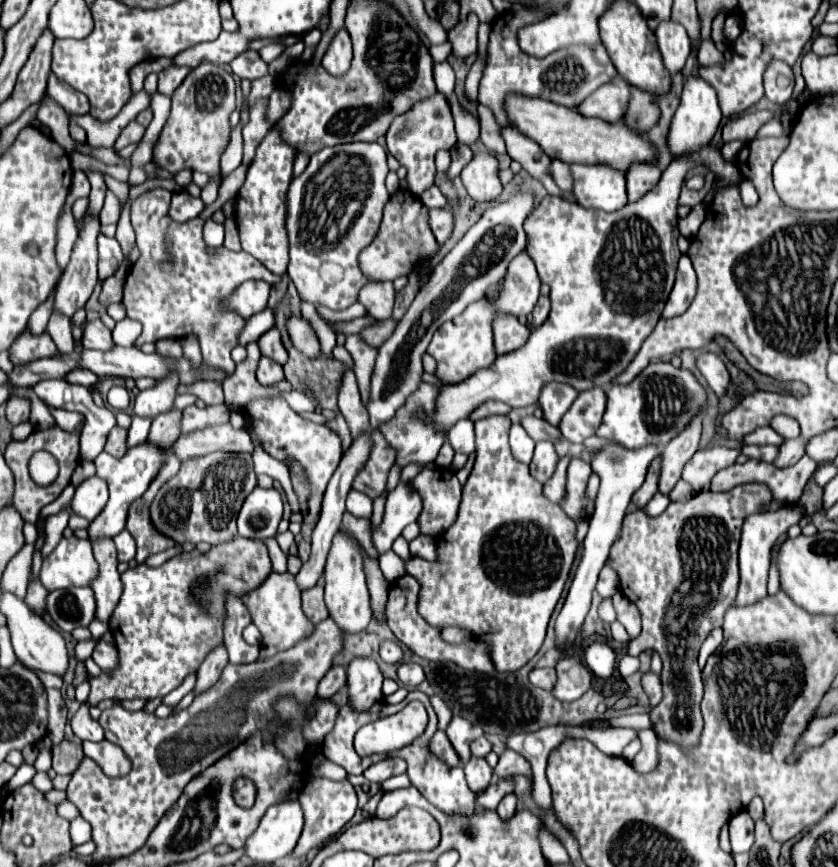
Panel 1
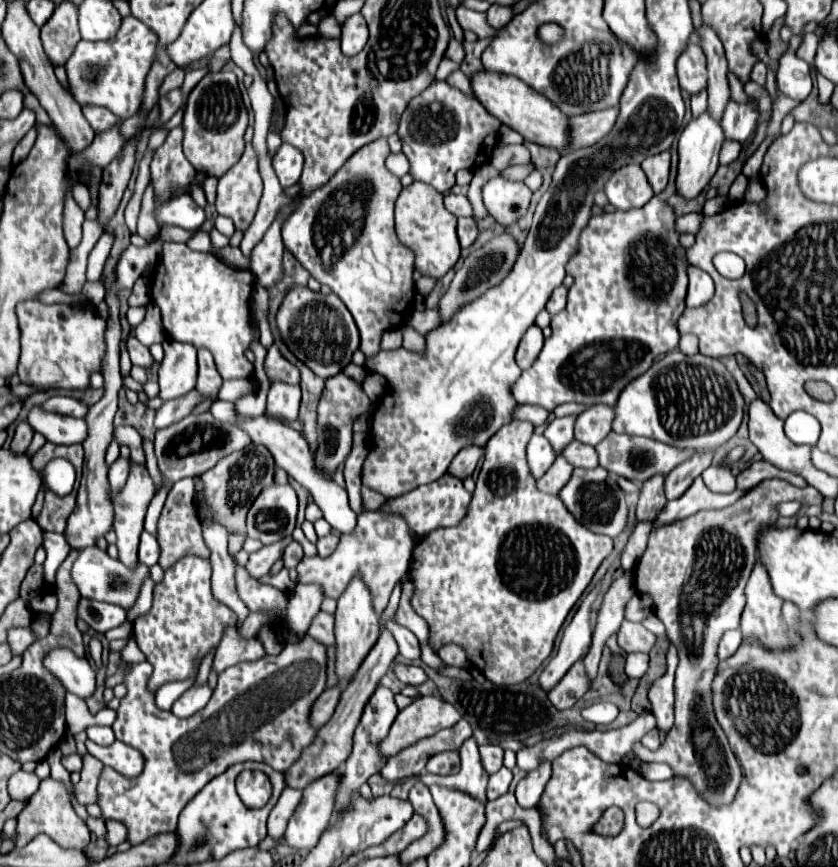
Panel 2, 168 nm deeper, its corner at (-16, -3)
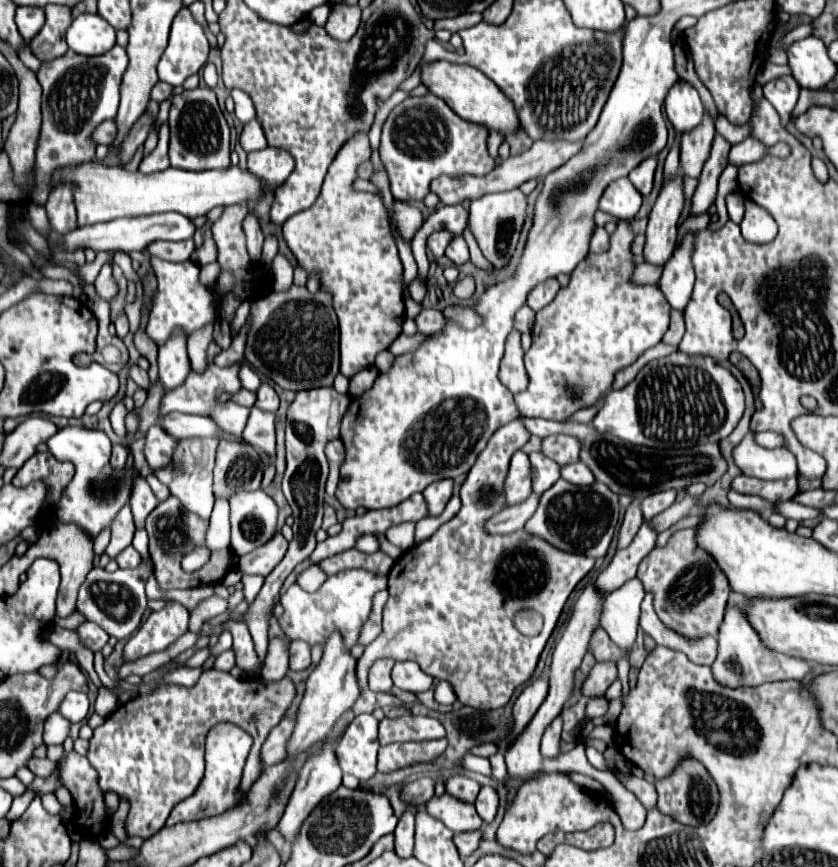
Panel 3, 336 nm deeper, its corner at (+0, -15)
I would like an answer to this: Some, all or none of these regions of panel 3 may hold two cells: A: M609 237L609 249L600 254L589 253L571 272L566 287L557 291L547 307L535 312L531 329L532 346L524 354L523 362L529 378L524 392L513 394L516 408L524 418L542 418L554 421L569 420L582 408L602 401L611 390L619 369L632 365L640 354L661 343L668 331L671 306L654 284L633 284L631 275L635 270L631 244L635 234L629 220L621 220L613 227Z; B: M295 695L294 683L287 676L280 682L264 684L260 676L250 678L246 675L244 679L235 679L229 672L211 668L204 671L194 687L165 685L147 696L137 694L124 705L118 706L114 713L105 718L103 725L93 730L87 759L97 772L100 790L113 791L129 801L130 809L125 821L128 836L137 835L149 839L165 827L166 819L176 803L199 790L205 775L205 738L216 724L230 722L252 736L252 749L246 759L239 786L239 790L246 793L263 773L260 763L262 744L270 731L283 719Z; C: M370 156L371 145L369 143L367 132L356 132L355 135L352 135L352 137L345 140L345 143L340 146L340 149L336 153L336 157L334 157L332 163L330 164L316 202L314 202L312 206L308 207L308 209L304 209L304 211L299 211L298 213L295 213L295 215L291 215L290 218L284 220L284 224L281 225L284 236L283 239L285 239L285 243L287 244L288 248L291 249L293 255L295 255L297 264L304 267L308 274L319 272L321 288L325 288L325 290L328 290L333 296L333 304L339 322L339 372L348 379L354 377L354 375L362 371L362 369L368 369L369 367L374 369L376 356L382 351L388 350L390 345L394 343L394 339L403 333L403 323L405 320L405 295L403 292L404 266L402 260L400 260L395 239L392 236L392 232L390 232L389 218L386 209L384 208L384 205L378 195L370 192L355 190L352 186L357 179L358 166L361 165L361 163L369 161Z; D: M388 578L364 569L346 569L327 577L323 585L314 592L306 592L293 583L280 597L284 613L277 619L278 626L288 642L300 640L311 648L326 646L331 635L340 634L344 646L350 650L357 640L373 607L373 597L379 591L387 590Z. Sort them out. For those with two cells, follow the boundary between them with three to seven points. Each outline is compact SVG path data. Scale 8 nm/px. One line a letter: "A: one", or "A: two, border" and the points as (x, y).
A: one
B: one
C: one
D: one

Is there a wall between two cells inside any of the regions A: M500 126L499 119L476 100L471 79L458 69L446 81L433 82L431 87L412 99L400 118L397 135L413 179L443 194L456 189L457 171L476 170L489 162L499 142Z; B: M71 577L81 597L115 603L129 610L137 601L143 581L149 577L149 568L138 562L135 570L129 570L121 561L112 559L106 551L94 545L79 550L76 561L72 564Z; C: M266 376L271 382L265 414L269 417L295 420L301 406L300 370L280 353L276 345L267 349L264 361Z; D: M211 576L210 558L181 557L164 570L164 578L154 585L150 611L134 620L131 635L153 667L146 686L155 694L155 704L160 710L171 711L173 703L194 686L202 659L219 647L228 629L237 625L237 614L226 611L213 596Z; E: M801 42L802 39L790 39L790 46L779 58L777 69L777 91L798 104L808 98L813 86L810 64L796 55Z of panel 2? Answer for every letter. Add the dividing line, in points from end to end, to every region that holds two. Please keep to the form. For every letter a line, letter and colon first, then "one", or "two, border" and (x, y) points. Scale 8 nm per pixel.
A: two, border (447, 80), (449, 84), (461, 90), (468, 97), (475, 99)
B: one
C: two, border (271, 382), (274, 379), (282, 379), (298, 384)
D: two, border (194, 678), (165, 683), (154, 693)
E: one

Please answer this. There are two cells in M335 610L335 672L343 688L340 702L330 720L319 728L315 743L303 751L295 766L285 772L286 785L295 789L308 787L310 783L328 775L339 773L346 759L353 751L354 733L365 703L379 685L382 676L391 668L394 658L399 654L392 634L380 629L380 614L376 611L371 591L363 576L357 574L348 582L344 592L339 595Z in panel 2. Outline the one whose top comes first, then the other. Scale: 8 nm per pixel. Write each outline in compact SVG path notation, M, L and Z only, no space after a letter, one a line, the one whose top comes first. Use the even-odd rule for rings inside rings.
M361 574L353 576L344 592L339 595L337 602L335 610L335 672L341 681L340 684L345 685L348 684L348 680L352 679L364 658L377 643L382 632L380 629L381 615L373 605L371 591L367 582L363 581Z
M383 630L377 643L374 644L372 650L362 661L358 671L352 676L352 679L348 680L348 684L342 685L343 691L335 713L324 726L319 728L315 743L312 743L312 746L303 751L303 755L301 755L295 766L285 772L287 786L304 790L310 783L324 777L324 775L339 773L339 769L344 766L346 759L353 751L354 733L361 719L365 703L376 690L382 676L391 668L397 654L399 654L399 650L396 641L392 638L392 634Z

